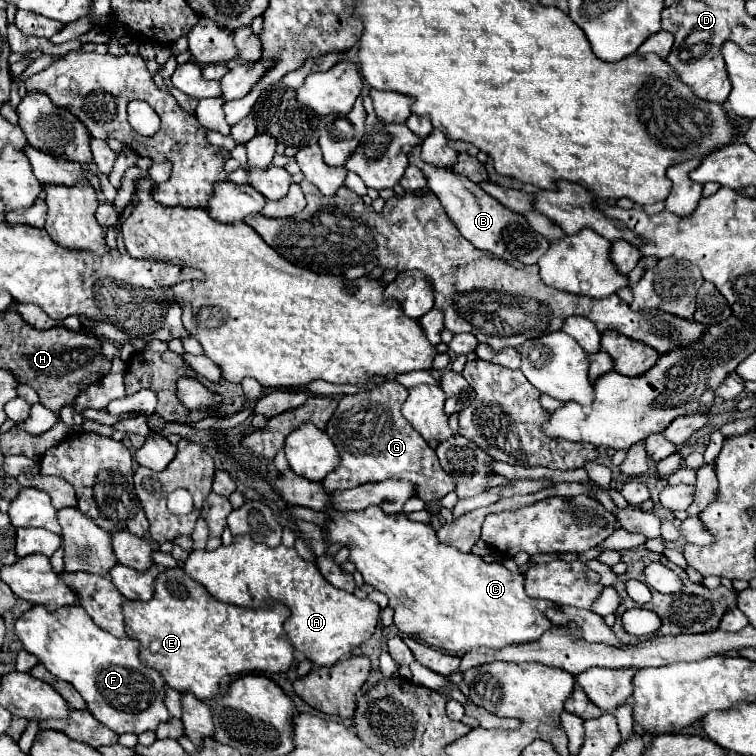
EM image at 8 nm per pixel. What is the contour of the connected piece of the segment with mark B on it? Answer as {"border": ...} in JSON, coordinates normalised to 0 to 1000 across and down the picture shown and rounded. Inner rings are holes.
{"border":[[[550,194],[548,202],[542,205],[542,216],[553,218],[561,226],[561,231],[566,237],[566,250],[579,258],[590,284],[606,300],[608,311],[616,319],[622,319],[630,329],[646,332],[667,345],[688,345],[696,351],[709,351],[712,343],[725,332],[728,321],[696,295],[693,284],[685,284],[685,282],[669,276],[664,269],[659,269],[653,261],[640,255],[619,234],[603,231],[598,224],[577,224],[577,221],[561,216],[556,210],[556,194]]]}

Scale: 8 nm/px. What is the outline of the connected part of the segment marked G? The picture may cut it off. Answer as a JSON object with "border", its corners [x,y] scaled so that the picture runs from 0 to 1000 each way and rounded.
{"border":[[[516,501],[505,509],[495,509],[487,517],[458,522],[450,528],[447,541],[442,544],[431,565],[434,578],[452,604],[450,618],[431,628],[431,634],[426,636],[434,652],[492,636],[508,636],[516,631],[534,631],[548,636],[553,657],[561,665],[569,665],[569,660],[585,660],[587,655],[601,649],[595,642],[595,631],[587,628],[577,599],[571,599],[571,591],[529,546],[537,522],[540,515]]]}

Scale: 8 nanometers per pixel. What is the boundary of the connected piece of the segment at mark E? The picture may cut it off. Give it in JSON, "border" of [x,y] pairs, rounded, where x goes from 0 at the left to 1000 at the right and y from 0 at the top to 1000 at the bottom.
{"border":[[[217,753],[204,769],[204,790],[198,795],[167,795],[164,819],[169,843],[185,851],[185,872],[193,882],[206,885],[222,909],[238,917],[254,917],[262,925],[278,925],[288,917],[294,896],[317,896],[325,890],[370,890],[384,885],[389,874],[389,856],[381,848],[373,824],[384,816],[378,800],[360,806],[320,806],[299,800],[275,787],[275,782],[243,758],[243,753]]]}

